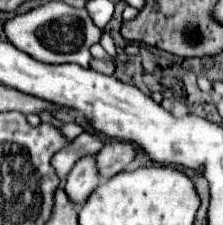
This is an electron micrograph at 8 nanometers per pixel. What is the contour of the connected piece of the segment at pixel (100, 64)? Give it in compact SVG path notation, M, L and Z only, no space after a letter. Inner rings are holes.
M91 59L89 67L99 71L99 73L103 73L103 75L113 75L113 71L115 71L113 61L107 61L107 59Z

